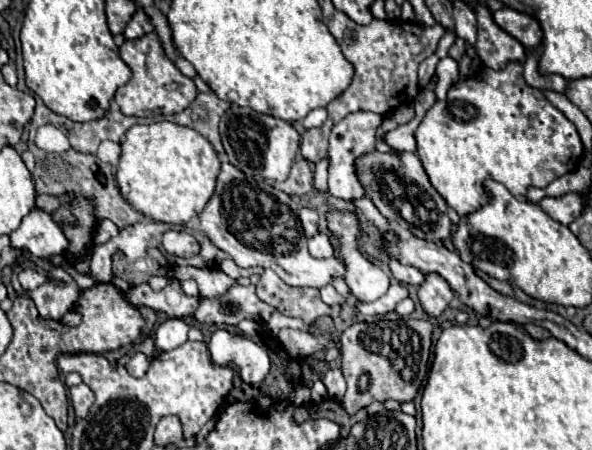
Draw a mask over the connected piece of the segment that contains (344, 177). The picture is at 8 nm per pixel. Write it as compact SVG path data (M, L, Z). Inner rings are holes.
M356 111L344 117L340 123L334 125L330 133L330 145L328 145L328 189L334 197L344 201L356 201L364 197L364 187L356 173L356 159L360 159L366 153L376 151L376 129L382 125L382 117L370 111Z

